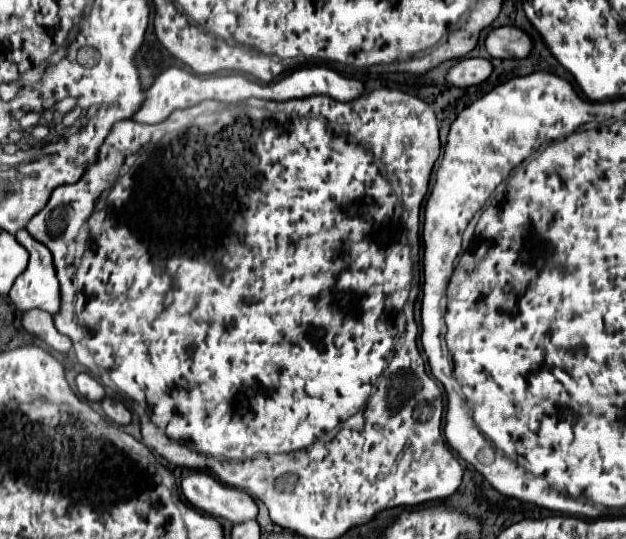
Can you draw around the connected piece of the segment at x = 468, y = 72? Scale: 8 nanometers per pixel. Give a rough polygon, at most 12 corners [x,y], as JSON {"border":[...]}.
{"border":[[463,58],[447,74],[453,86],[485,82],[493,66],[485,58]]}

